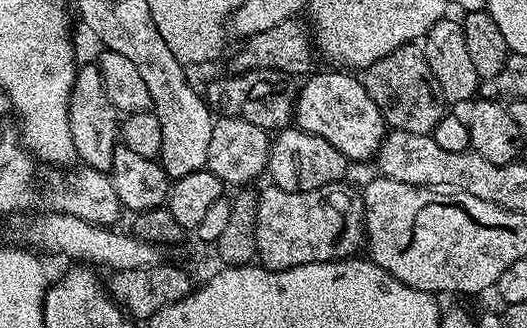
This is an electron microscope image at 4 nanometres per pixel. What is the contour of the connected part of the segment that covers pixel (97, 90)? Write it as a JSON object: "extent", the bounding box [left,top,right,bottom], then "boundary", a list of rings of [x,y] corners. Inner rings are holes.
{"extent":[69,64,120,174],"boundary":[[[98,64],[78,66],[73,89],[69,95],[69,135],[73,135],[76,158],[86,168],[110,174],[113,155],[120,140],[120,126],[117,110],[105,95]]]}

